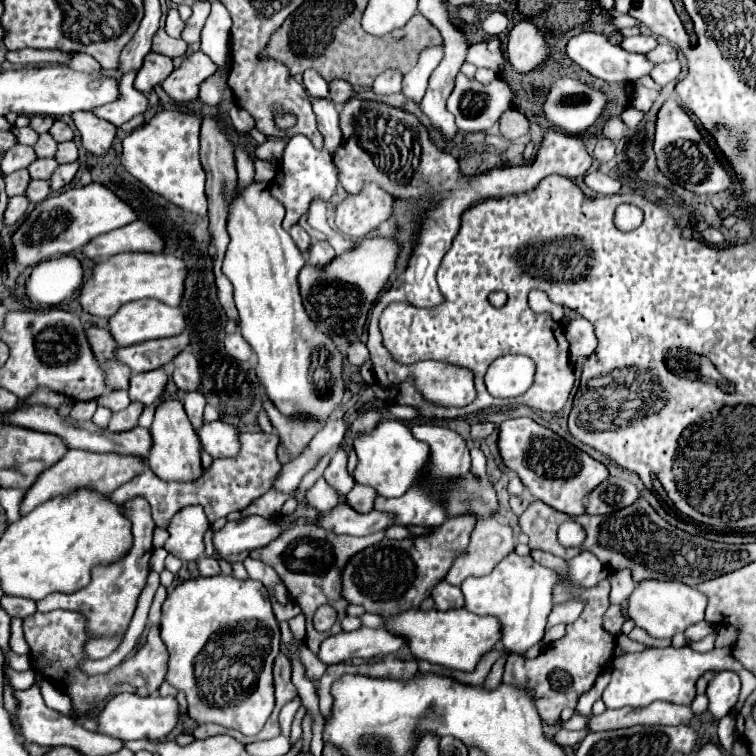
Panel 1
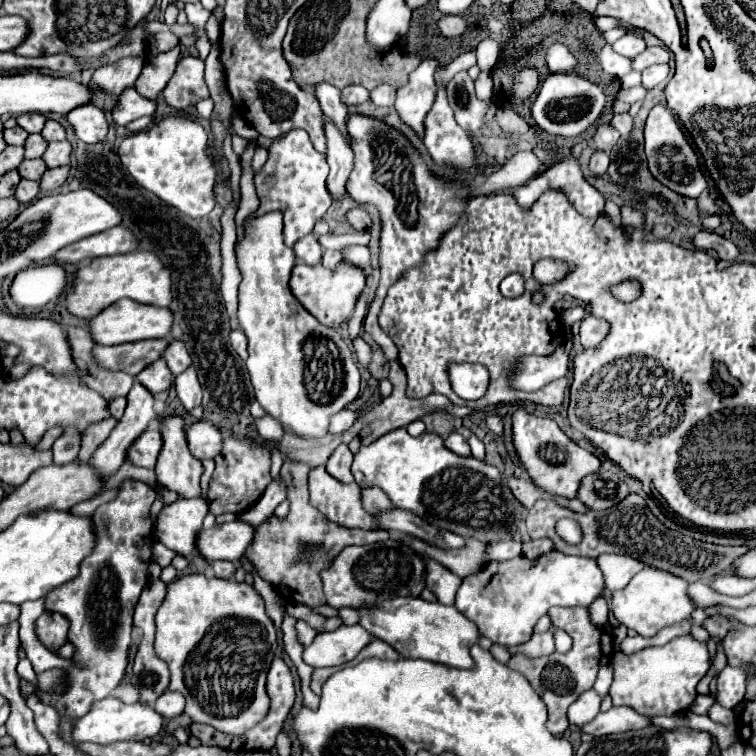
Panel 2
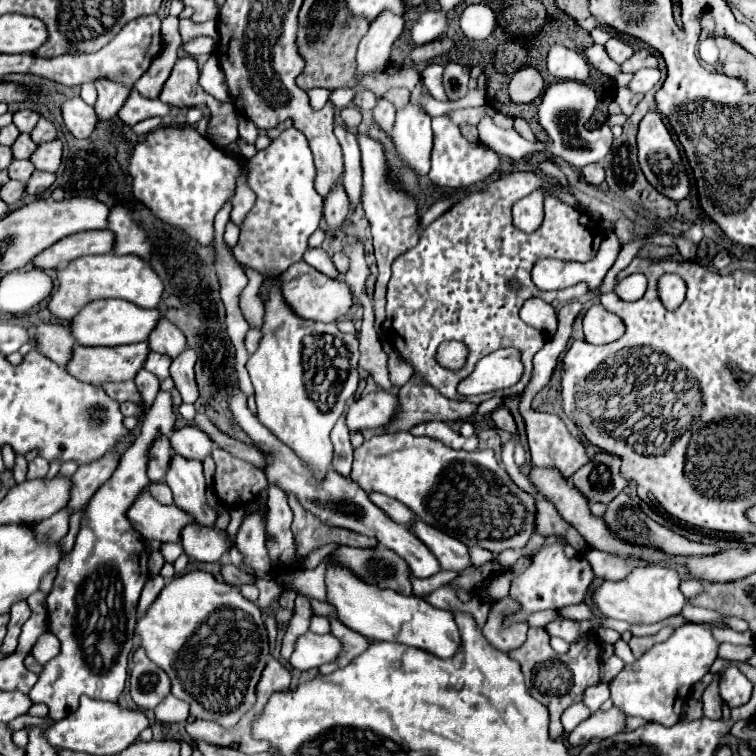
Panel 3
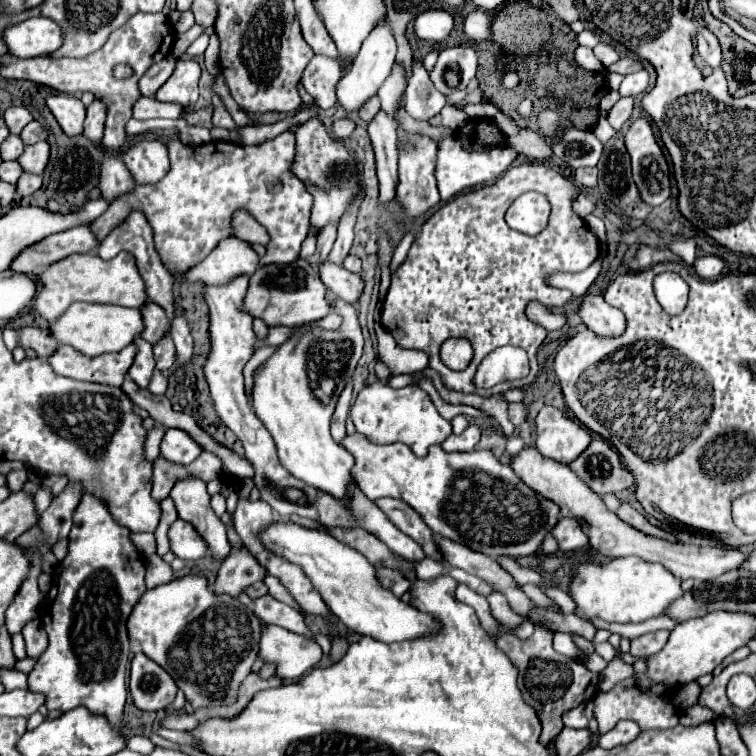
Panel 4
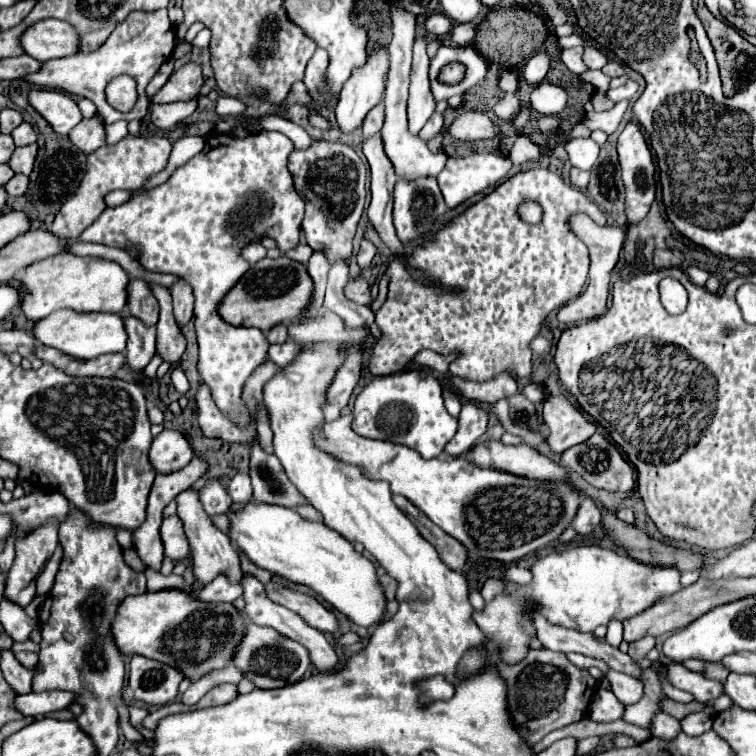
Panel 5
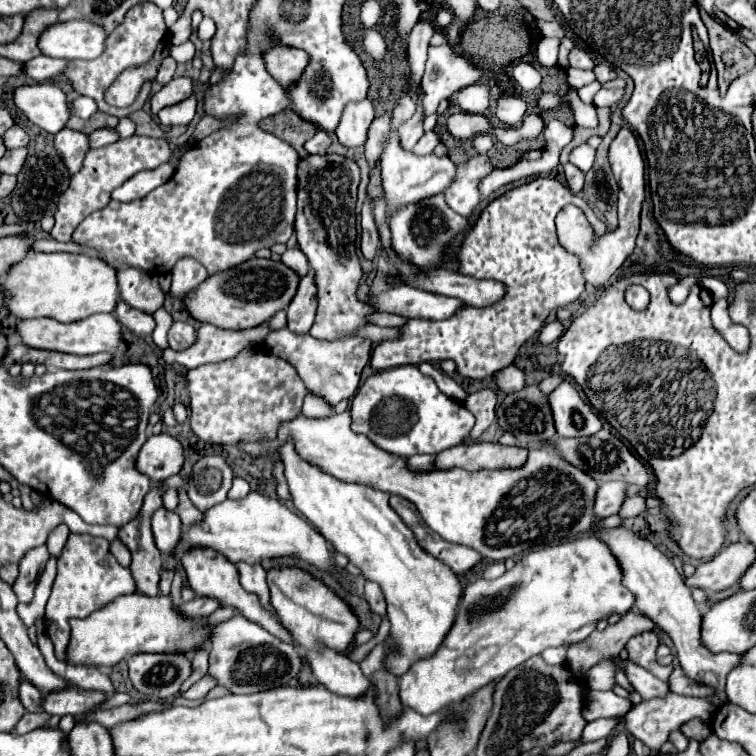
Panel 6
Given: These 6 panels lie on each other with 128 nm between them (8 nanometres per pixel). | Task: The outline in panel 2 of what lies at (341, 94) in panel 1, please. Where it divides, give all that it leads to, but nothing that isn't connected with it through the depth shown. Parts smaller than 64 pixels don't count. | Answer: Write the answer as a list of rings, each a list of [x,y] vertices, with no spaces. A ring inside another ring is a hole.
[[[348,86],[342,90],[342,96],[348,106],[356,106],[356,104],[364,104],[370,100],[370,90],[362,86]],[[378,86],[376,90],[372,90],[372,102],[376,106],[384,106],[384,108],[392,108],[396,98],[396,90],[392,86]]]

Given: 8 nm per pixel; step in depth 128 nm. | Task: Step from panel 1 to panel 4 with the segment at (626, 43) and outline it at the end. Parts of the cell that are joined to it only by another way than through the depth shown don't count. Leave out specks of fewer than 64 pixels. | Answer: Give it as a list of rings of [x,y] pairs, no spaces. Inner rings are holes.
[[[598,44],[598,46],[594,46],[594,56],[600,62],[604,62],[604,66],[610,66],[612,62],[616,62],[620,58],[618,52],[610,44]]]

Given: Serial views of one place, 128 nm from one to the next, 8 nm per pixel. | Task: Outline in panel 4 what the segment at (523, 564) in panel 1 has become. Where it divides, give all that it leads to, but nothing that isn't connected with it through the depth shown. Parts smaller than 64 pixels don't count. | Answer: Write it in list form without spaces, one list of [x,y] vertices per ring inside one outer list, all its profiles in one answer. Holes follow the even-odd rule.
[[[560,518],[560,524],[552,530],[552,536],[556,536],[560,550],[576,550],[588,544],[588,536],[582,532],[580,520],[576,518]]]

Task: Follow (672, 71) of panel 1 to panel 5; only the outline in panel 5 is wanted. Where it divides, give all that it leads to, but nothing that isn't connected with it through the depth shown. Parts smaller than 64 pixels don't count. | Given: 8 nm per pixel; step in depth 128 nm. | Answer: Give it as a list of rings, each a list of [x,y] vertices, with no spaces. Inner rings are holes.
[[[628,80],[624,86],[620,88],[614,88],[614,90],[608,90],[606,96],[612,100],[612,102],[620,102],[620,100],[630,100],[638,90],[638,84],[634,80]]]

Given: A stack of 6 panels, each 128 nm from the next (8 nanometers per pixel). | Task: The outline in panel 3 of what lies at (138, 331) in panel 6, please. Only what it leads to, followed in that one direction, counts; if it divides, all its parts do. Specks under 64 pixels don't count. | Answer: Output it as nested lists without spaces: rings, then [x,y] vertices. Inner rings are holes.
[[[140,368],[140,372],[134,378],[138,392],[144,396],[144,410],[148,408],[148,404],[152,404],[152,400],[156,398],[156,392],[160,390],[160,380],[148,372],[146,368]]]

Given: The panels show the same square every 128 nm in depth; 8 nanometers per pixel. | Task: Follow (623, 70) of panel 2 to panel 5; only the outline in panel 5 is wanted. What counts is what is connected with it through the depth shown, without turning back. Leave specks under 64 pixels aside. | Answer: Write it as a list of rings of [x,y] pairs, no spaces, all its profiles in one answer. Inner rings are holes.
[[[582,46],[562,50],[560,60],[562,60],[562,64],[564,64],[570,72],[574,72],[574,74],[580,74],[580,72],[586,70],[586,68],[584,68],[584,62],[582,62]]]

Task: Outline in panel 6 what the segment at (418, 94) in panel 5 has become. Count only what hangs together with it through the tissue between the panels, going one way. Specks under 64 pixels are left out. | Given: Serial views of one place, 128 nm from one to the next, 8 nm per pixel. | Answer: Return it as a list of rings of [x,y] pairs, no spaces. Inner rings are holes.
[[[420,20],[408,38],[408,60],[410,60],[410,68],[412,68],[412,90],[418,92],[420,90],[420,76],[424,74],[424,64],[426,64],[426,52],[428,52],[428,44],[432,34],[436,32],[434,24]],[[418,102],[416,116],[412,116],[408,122],[404,122],[404,124],[398,128],[400,146],[402,146],[404,150],[412,150],[414,144],[420,140],[422,134],[424,134],[424,130],[422,130],[422,106],[420,106],[420,102]]]

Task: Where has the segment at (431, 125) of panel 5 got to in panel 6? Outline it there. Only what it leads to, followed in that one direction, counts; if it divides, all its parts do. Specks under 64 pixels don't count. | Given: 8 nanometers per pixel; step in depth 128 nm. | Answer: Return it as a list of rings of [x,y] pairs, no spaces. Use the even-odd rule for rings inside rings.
[[[426,132],[426,134],[418,140],[418,144],[414,146],[414,150],[412,150],[412,152],[416,152],[418,156],[432,154],[432,152],[434,152],[434,148],[438,146],[438,142],[440,142],[440,138],[436,136],[436,132]]]

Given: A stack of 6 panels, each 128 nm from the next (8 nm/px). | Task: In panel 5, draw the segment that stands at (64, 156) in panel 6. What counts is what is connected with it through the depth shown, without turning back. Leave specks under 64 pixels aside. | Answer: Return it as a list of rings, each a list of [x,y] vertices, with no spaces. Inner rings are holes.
[[[96,118],[82,120],[72,128],[68,134],[68,140],[84,154],[92,154],[96,148],[104,146],[104,124],[98,122]]]

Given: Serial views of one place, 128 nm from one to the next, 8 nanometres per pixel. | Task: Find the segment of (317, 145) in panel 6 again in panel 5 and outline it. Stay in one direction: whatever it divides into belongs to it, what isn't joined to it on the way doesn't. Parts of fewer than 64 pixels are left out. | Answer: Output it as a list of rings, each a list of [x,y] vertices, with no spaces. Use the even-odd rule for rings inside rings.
[[[268,116],[268,118],[262,122],[262,130],[278,130],[278,132],[286,134],[286,136],[294,142],[294,146],[296,146],[298,150],[306,150],[306,148],[310,148],[312,142],[314,142],[314,138],[312,138],[302,126],[298,126],[298,124],[290,122],[290,120],[278,118],[278,116]]]

